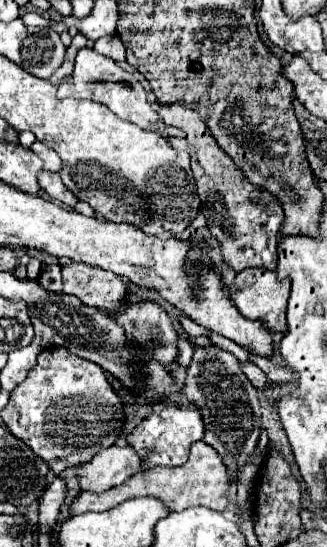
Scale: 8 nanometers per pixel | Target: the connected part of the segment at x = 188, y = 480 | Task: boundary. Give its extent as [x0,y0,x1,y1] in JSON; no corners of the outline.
[70,440,234,514]

